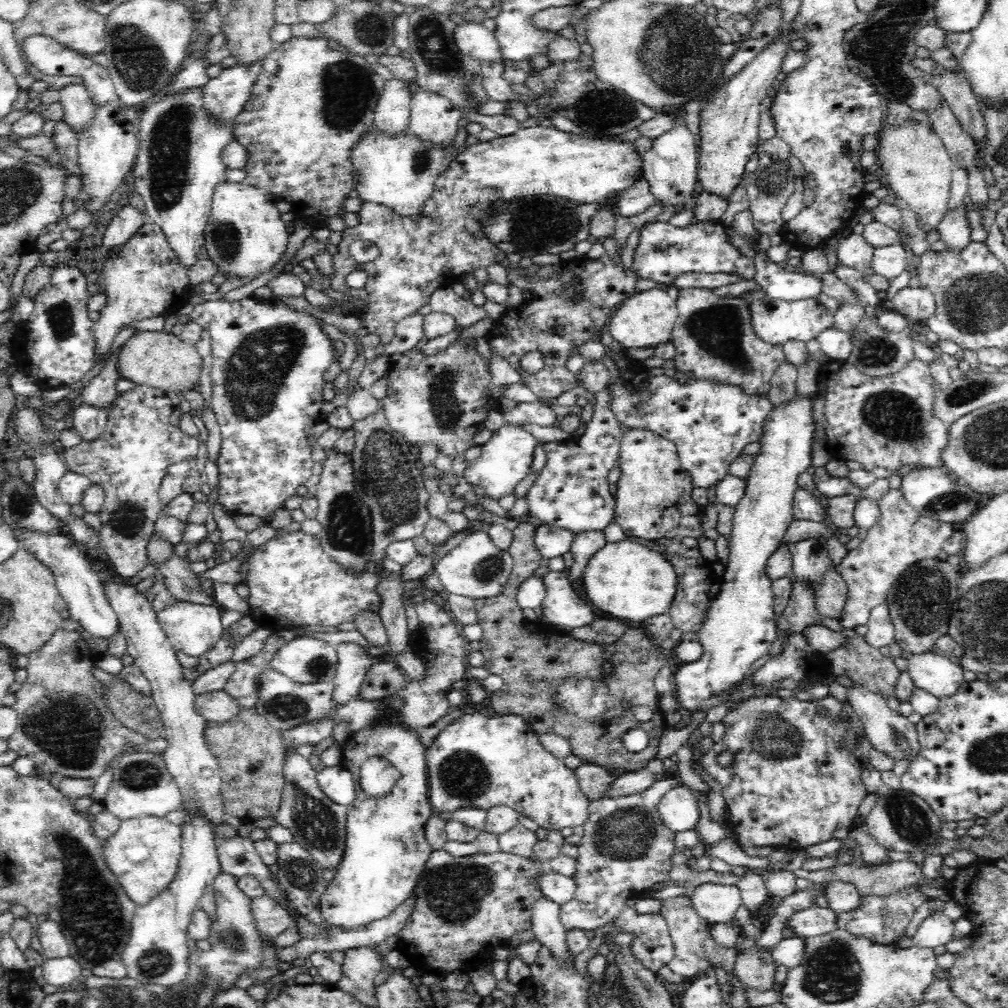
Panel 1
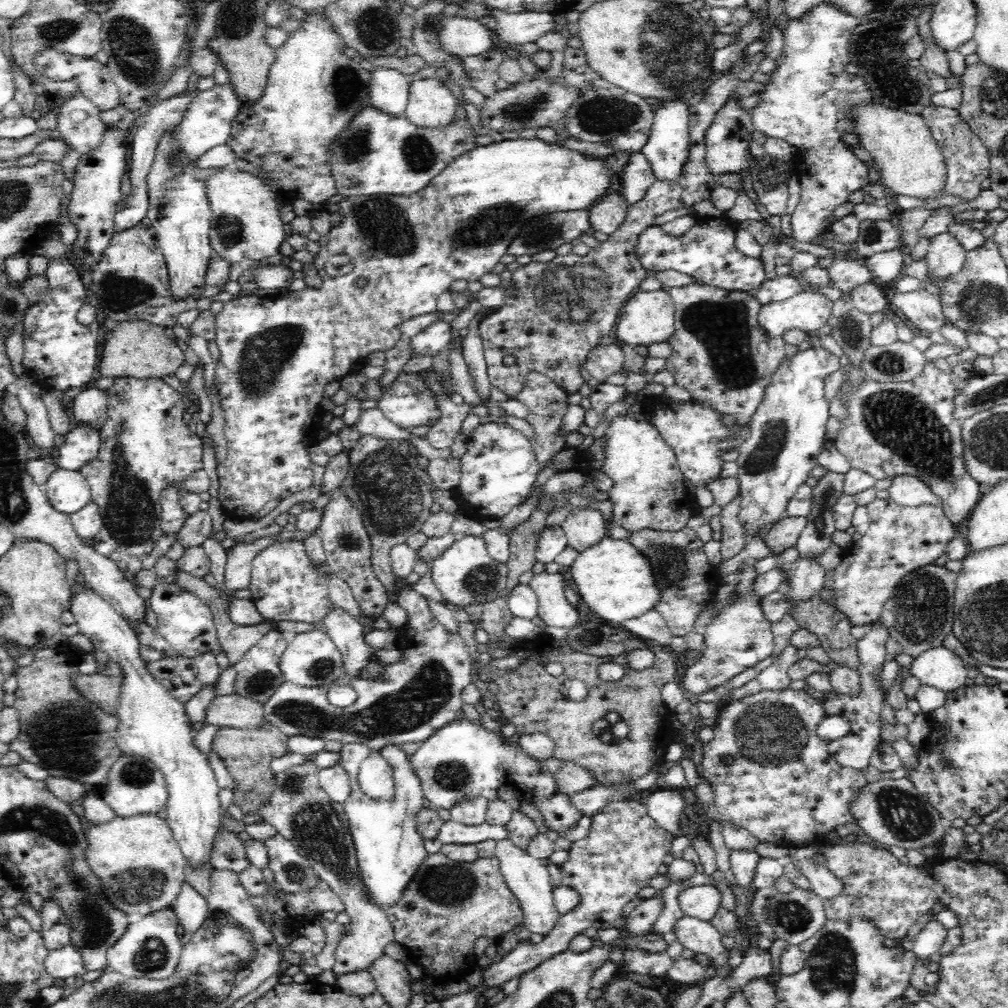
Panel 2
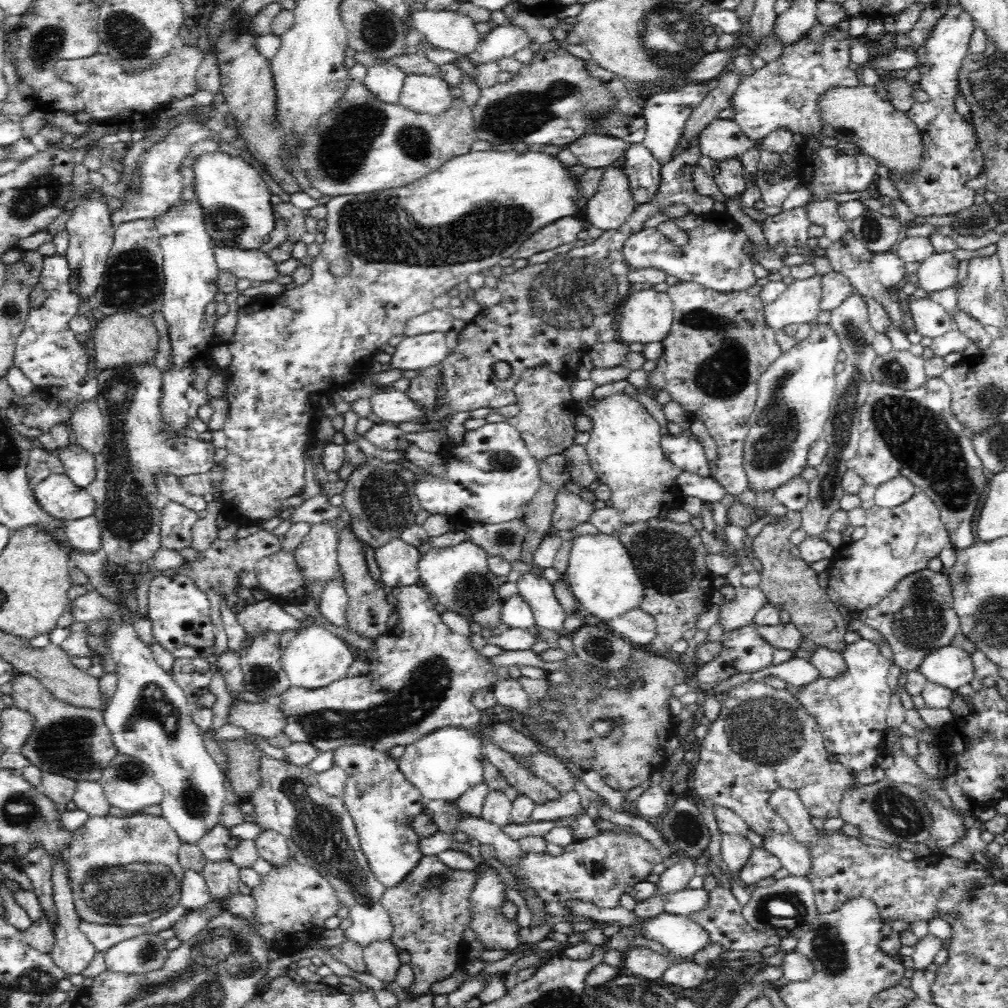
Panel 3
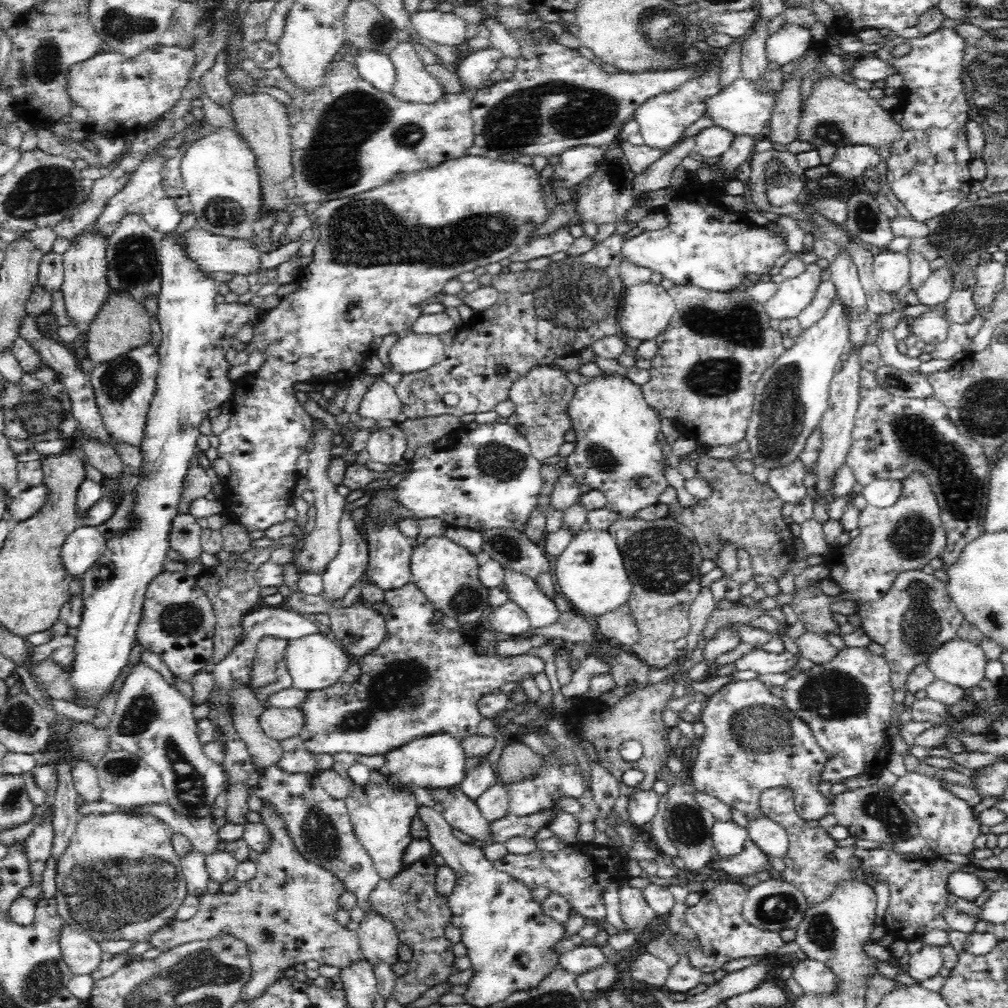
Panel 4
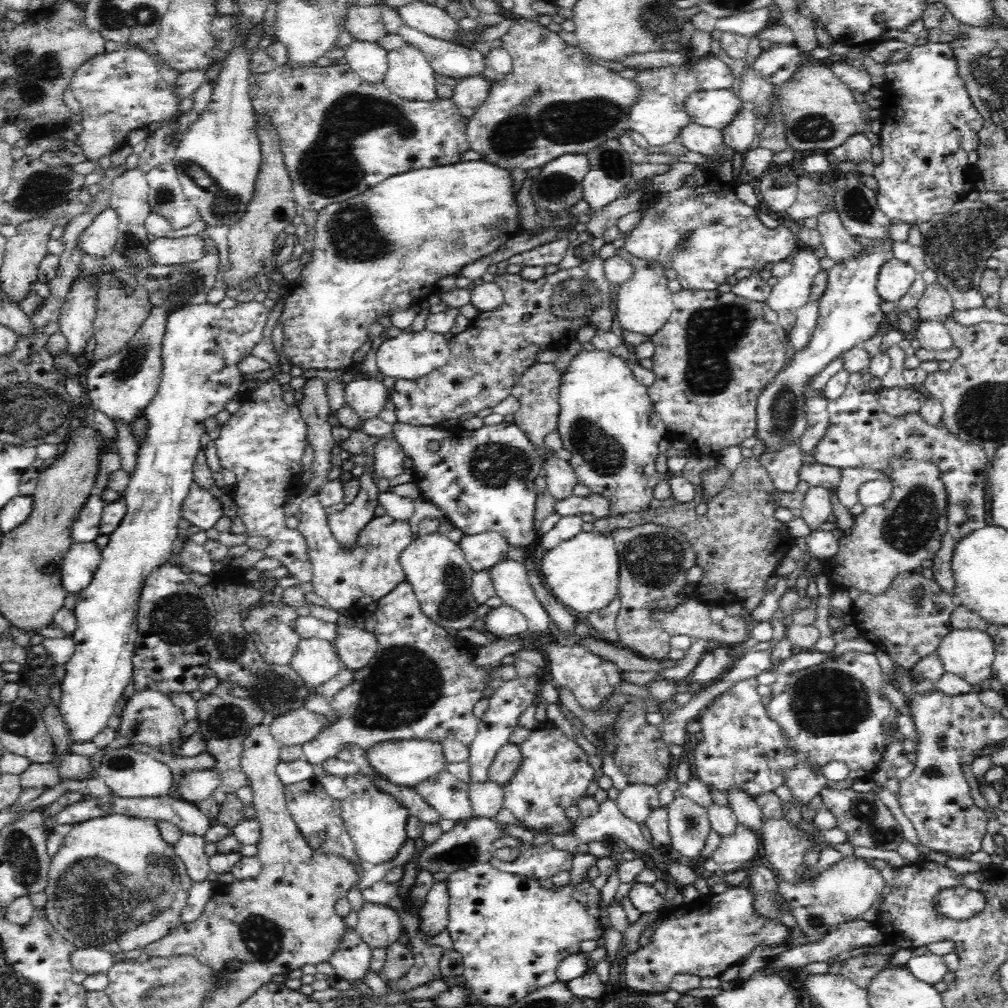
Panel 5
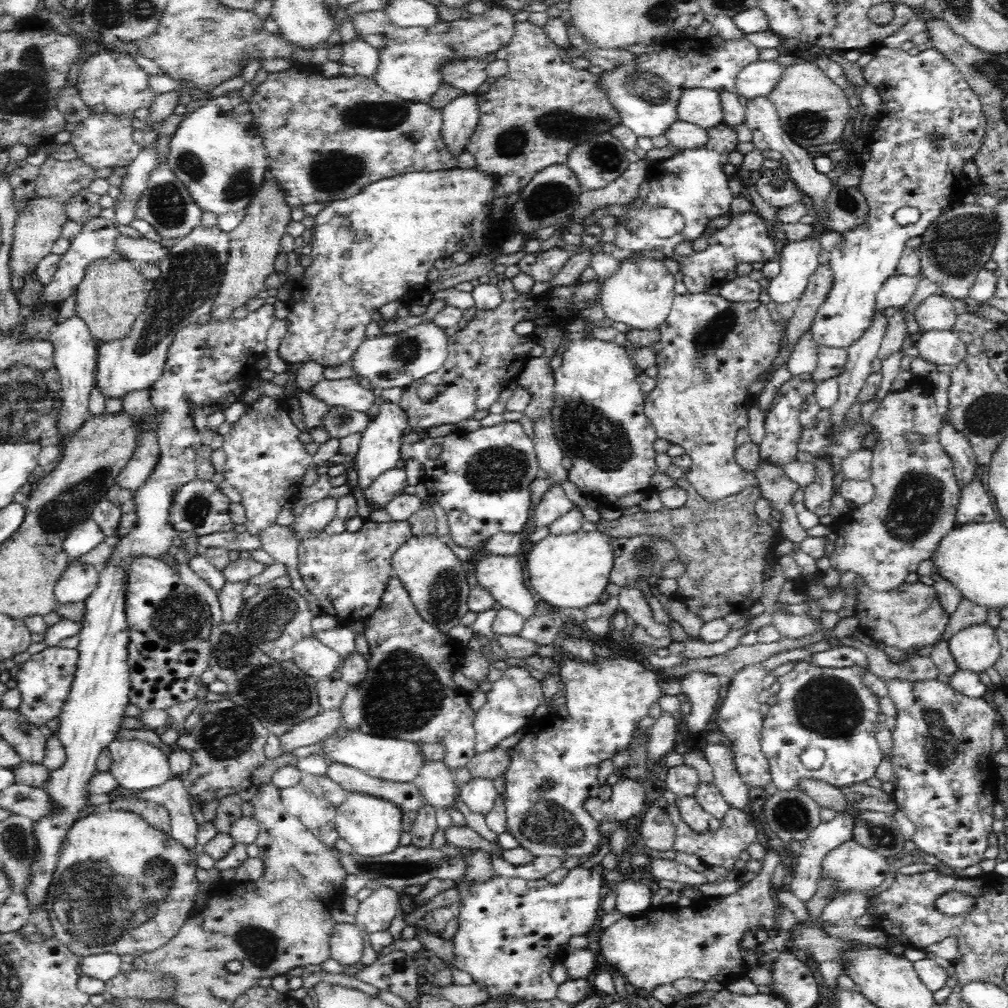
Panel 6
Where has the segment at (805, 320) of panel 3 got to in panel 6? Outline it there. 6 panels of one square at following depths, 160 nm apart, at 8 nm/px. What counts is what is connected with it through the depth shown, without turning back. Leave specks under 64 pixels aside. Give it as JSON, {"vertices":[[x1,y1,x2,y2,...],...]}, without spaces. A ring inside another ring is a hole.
{"vertices":[[813,234,806,235,805,238,797,239,796,241,787,241,781,244,780,254,778,255,778,262,780,263,780,274,770,279,767,292,776,304,795,304,802,296,808,281,815,270,821,265,820,259,820,237]]}

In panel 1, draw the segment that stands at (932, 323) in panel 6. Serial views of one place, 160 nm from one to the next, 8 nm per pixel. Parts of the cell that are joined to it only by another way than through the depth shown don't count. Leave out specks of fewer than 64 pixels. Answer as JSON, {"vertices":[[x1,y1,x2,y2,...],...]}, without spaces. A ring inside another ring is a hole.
{"vertices":[[960,205,957,209,949,210,938,223,938,239,947,244,948,249,962,250,971,243,970,221,966,205]]}

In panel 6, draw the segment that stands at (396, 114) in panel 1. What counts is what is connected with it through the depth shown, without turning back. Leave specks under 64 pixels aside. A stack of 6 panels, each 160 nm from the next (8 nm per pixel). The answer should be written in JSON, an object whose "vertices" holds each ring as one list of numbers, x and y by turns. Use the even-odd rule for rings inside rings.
{"vertices":[[360,38,342,44,343,51,339,62,353,66,357,75,373,78,380,62,378,48]]}

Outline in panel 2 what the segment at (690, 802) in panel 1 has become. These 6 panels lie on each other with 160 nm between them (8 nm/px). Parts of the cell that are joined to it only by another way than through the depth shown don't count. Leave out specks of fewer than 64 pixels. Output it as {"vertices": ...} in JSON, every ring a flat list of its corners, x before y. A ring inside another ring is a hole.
{"vertices":[[653,789,648,795,646,807,649,816,675,838,682,835,681,821,684,816,684,808,688,805,684,796,678,789]]}

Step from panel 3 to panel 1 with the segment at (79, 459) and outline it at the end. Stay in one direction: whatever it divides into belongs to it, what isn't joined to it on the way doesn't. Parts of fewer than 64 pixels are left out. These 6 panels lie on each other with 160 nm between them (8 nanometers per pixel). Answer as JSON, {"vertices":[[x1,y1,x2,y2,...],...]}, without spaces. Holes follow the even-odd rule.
{"vertices":[[83,403,70,412,69,426,74,428,76,433,83,438,82,441,92,442,105,429,108,422,108,412,112,410,112,405,94,407]]}

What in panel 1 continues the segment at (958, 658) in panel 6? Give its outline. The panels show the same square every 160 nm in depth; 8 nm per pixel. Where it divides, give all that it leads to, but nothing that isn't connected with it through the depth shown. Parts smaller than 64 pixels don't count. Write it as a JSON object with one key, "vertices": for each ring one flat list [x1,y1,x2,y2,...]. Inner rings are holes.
{"vertices":[[928,651,913,654,907,659,907,672,915,688,921,688,938,698,956,694,964,682,963,668,945,656]]}

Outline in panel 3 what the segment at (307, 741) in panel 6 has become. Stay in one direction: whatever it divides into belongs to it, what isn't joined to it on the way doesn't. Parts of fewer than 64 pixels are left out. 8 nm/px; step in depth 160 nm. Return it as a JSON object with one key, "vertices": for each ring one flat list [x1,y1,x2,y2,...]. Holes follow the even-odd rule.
{"vertices":[[240,702,229,706,228,722,244,728,250,734,272,738,283,732,286,724,284,713,275,702]]}

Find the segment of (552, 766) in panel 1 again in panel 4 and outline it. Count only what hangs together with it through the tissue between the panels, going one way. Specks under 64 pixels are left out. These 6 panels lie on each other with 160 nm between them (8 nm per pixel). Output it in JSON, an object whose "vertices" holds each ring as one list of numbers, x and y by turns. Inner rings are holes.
{"vertices":[[440,733,432,736,417,738,404,746,389,750,384,754,386,765,384,771,395,776,401,784,413,787,452,787,460,785,466,776,466,753,460,745,460,739,450,734]]}

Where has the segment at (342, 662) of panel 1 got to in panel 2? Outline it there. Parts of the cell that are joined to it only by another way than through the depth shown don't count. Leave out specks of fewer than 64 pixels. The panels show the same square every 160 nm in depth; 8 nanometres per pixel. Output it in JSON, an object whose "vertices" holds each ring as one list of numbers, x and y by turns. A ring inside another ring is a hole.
{"vertices":[[334,606,322,620,327,635,343,655,343,669,350,681,360,681,360,670,370,662,373,650,364,641,364,627,344,609]]}

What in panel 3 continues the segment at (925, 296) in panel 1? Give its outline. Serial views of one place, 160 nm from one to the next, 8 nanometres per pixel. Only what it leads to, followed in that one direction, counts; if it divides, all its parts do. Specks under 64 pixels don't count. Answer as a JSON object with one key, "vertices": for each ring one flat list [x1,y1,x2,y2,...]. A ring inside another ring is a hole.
{"vertices":[[929,297,909,302,910,311,916,325,916,333,922,337,936,339,946,332,957,329,955,322,944,308]]}

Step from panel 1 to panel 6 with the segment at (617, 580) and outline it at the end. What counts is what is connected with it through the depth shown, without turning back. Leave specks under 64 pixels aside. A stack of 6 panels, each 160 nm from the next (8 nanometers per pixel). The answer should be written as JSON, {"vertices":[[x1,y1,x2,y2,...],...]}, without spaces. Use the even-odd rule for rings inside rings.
{"vertices":[[583,527,574,534,550,534,534,544,526,556,526,586,538,592,550,606,585,609,602,597,610,584,612,566,612,541,600,531,586,531]]}

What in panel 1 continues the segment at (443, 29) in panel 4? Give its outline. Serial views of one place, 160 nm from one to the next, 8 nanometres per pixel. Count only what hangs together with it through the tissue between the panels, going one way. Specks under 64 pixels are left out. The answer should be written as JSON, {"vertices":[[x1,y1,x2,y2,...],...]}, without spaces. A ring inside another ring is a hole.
{"vertices":[[464,22,454,30,454,41,462,53,474,60,484,62,503,62,500,43,494,31,490,31,480,22]]}

